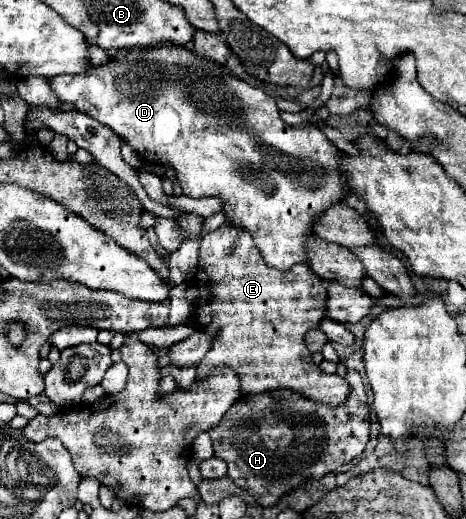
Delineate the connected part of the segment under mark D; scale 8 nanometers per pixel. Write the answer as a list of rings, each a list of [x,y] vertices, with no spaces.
[[[160,44],[160,46],[154,46],[150,50],[124,50],[124,54],[120,54],[118,58],[110,60],[108,64],[104,66],[96,66],[96,68],[90,68],[86,70],[84,74],[78,74],[78,76],[70,76],[70,74],[64,74],[64,76],[54,76],[48,80],[54,94],[58,96],[60,102],[68,102],[68,104],[74,104],[76,110],[88,114],[90,118],[98,120],[100,124],[106,124],[108,128],[112,128],[124,142],[128,142],[136,152],[138,156],[148,162],[148,164],[162,164],[162,166],[172,166],[178,174],[178,182],[182,186],[182,192],[190,198],[204,198],[204,196],[214,196],[214,198],[220,198],[224,200],[224,206],[222,206],[222,212],[226,216],[226,224],[232,224],[234,228],[242,228],[246,230],[254,242],[256,242],[256,248],[258,252],[262,254],[264,262],[270,266],[270,268],[278,268],[278,270],[288,270],[292,268],[294,264],[306,264],[306,240],[310,234],[314,234],[314,224],[318,220],[318,216],[322,212],[326,212],[332,204],[338,204],[342,202],[350,190],[348,190],[348,184],[344,184],[344,176],[340,174],[340,150],[320,132],[320,128],[312,122],[306,122],[306,124],[300,124],[300,126],[288,126],[282,122],[280,118],[280,112],[278,112],[278,106],[274,102],[274,98],[270,98],[264,90],[260,88],[254,88],[250,84],[246,84],[244,80],[238,80],[234,76],[228,76],[224,74],[222,66],[218,66],[216,62],[210,62],[210,60],[204,60],[204,58],[198,58],[196,54],[192,54],[190,50],[182,48],[182,46],[174,46],[174,44]]]

